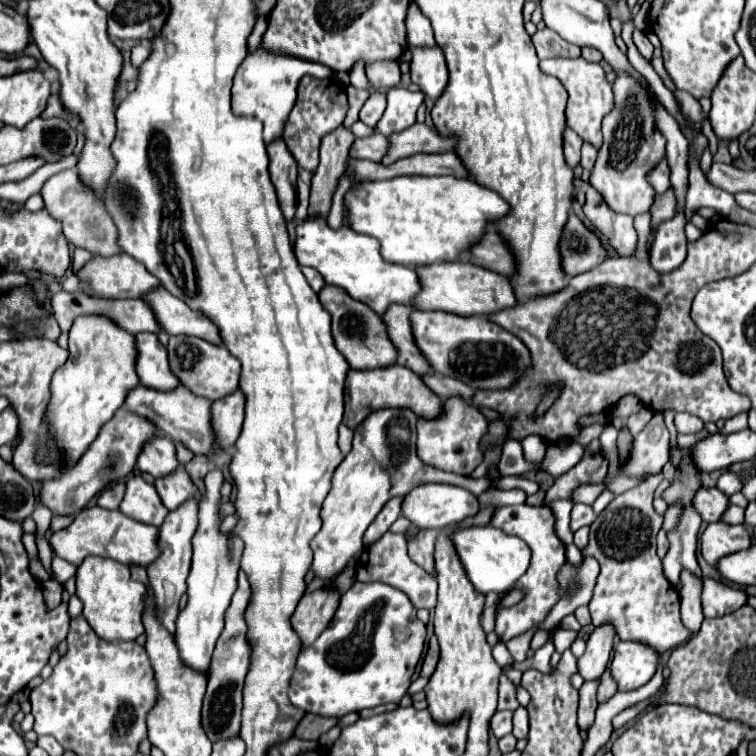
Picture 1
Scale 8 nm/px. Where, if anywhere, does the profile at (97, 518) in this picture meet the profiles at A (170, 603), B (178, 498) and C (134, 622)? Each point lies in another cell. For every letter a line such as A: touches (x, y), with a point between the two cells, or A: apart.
A: touches (159, 547)
B: apart
C: touches (104, 557)

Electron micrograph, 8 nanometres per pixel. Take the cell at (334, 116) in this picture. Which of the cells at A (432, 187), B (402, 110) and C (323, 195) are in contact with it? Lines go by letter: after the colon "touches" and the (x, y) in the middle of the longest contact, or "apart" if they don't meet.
A: apart
B: apart
C: touches (320, 143)

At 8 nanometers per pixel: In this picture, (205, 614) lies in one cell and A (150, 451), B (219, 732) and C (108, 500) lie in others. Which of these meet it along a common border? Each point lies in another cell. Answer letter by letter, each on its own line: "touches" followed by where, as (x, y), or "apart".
A: apart
B: touches (224, 623)
C: apart

